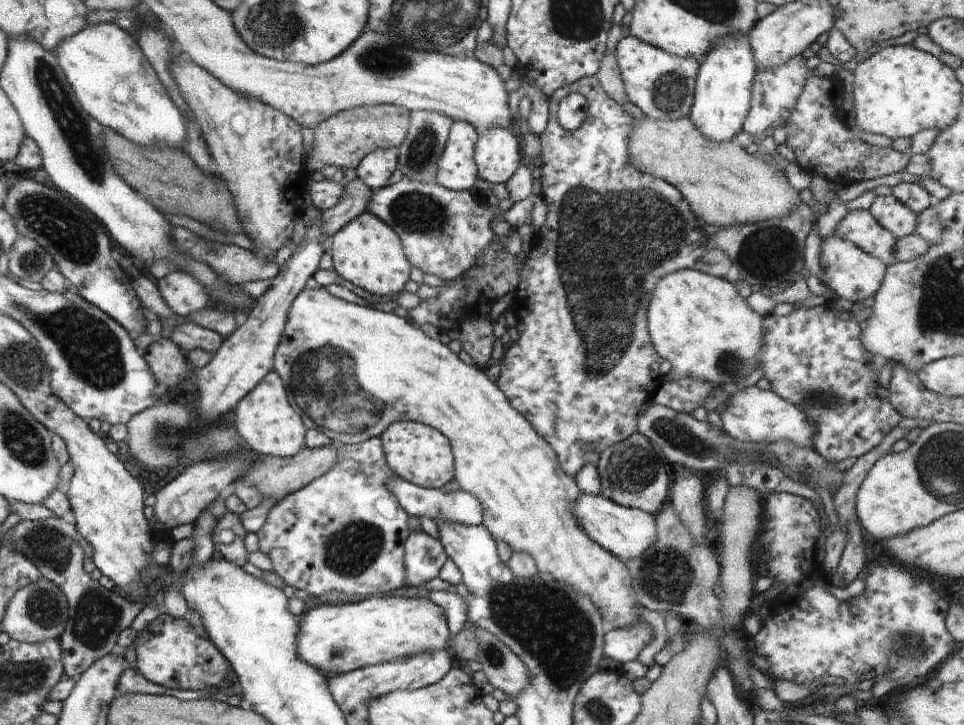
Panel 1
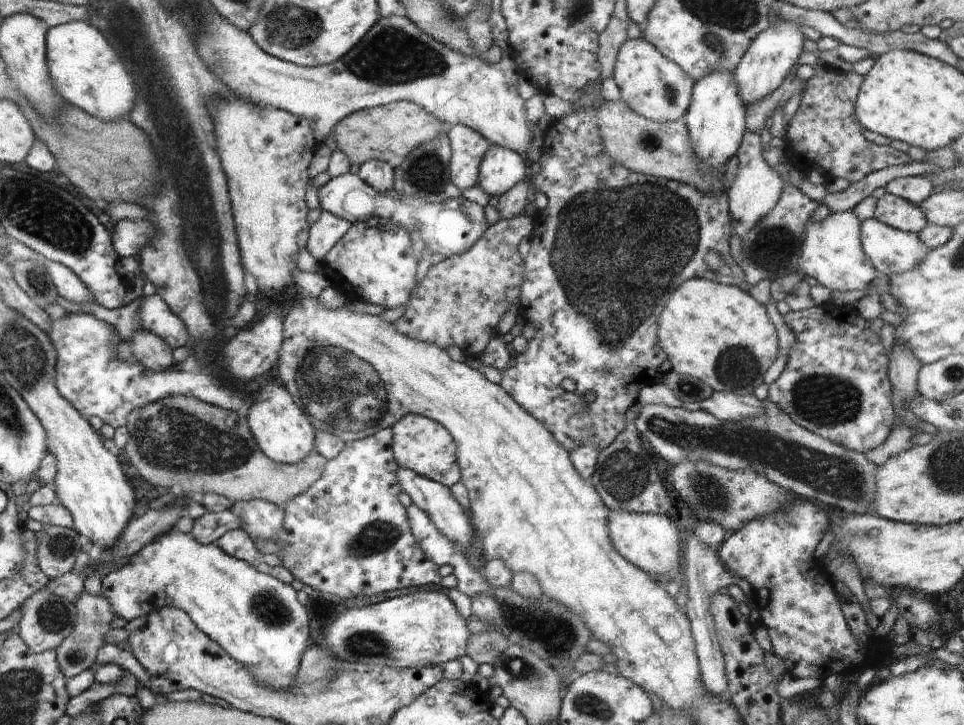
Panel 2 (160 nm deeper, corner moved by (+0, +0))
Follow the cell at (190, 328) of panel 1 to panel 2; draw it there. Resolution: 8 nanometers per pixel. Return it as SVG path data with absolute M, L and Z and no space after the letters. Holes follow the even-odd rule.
M158 294L144 297L138 310L138 318L143 329L156 333L170 348L188 347L190 344L184 322L170 311Z

